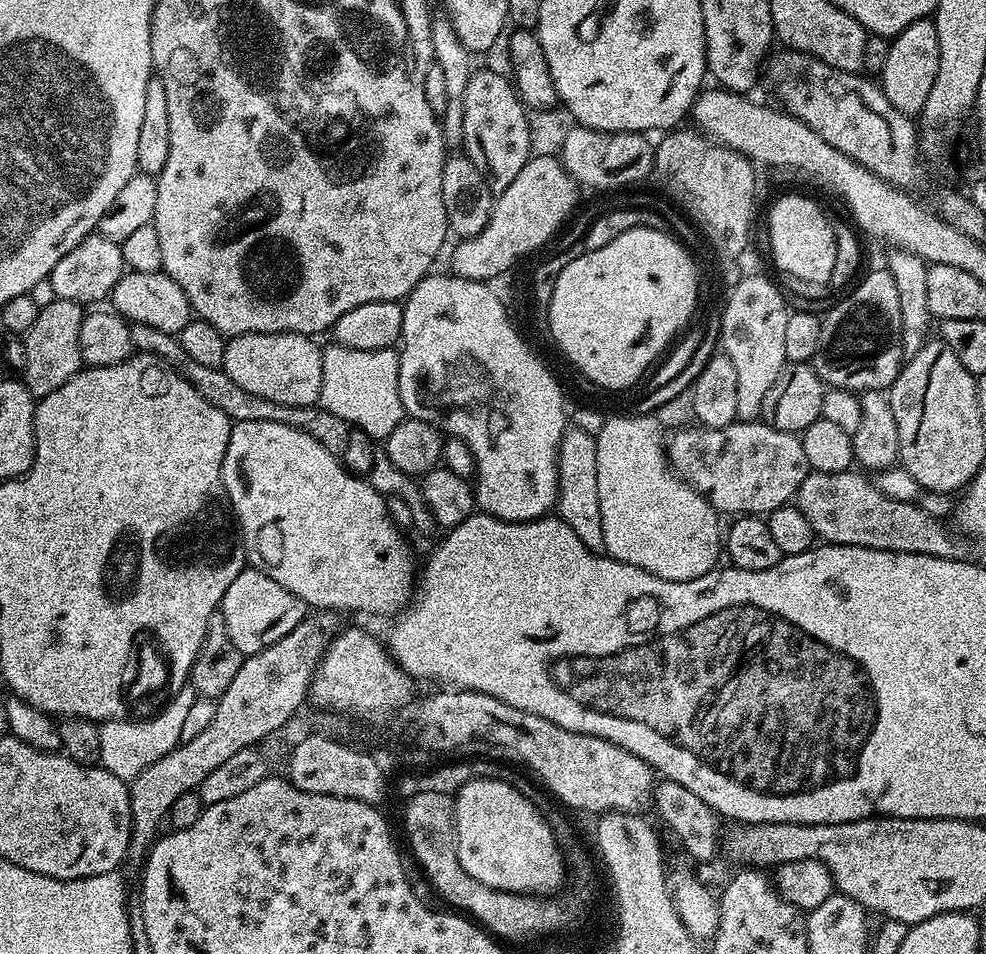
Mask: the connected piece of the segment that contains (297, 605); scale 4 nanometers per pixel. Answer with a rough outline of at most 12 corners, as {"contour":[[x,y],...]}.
{"contour":[[248,566],[218,601],[247,657],[304,620],[302,598]]}

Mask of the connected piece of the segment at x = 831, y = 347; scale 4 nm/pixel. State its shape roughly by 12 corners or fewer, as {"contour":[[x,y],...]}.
{"contour":[[884,266],[823,313],[828,388],[892,387],[905,359]]}

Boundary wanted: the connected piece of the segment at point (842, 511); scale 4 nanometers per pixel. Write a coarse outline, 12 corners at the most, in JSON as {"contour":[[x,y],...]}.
{"contour":[[856,470],[809,471],[794,503],[821,541],[969,559],[919,503]]}

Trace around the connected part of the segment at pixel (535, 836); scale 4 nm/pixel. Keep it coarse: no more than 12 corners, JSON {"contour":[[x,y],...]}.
{"contour":[[513,784],[454,793],[462,870],[494,890],[559,893],[566,861]]}

